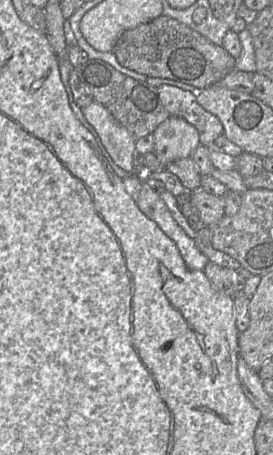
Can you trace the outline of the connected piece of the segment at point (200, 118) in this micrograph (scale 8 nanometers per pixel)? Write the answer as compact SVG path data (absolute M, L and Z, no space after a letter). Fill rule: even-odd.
M162 85L158 87L158 94L170 116L185 119L198 130L201 145L209 147L223 134L221 121L197 102L194 93L175 86Z

